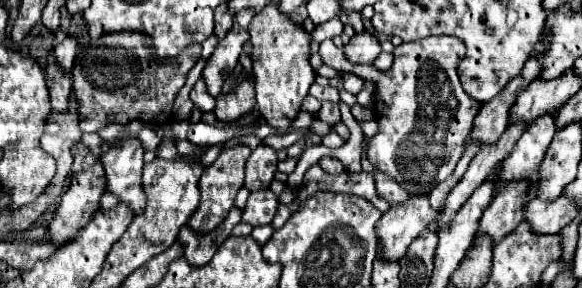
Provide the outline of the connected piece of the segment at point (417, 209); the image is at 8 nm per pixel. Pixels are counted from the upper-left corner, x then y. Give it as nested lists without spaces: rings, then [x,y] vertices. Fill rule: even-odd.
[[[427,195],[409,197],[405,203],[391,205],[387,213],[377,223],[379,245],[383,247],[383,255],[389,261],[399,261],[407,247],[419,237],[423,229],[429,227],[439,215],[437,209],[431,207]]]

